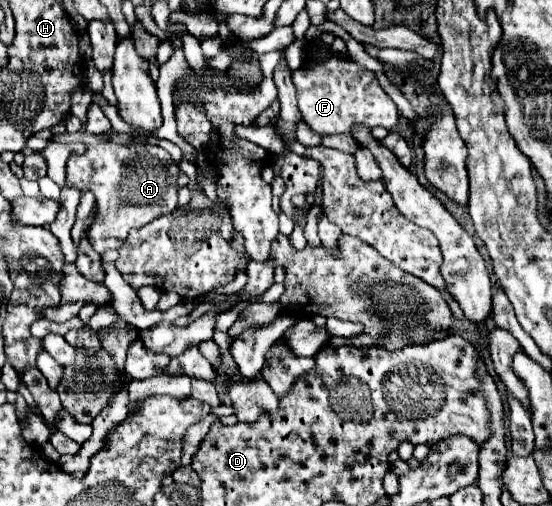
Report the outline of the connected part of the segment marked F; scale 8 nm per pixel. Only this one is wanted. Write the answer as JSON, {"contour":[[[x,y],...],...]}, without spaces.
{"contour":[[[308,47],[306,59],[300,69],[292,71],[292,81],[298,91],[298,107],[302,121],[320,137],[352,133],[354,127],[386,127],[392,129],[398,123],[398,107],[380,87],[374,71],[362,69],[352,59],[338,57],[336,53],[326,53],[330,57],[320,57],[320,51]]]}

